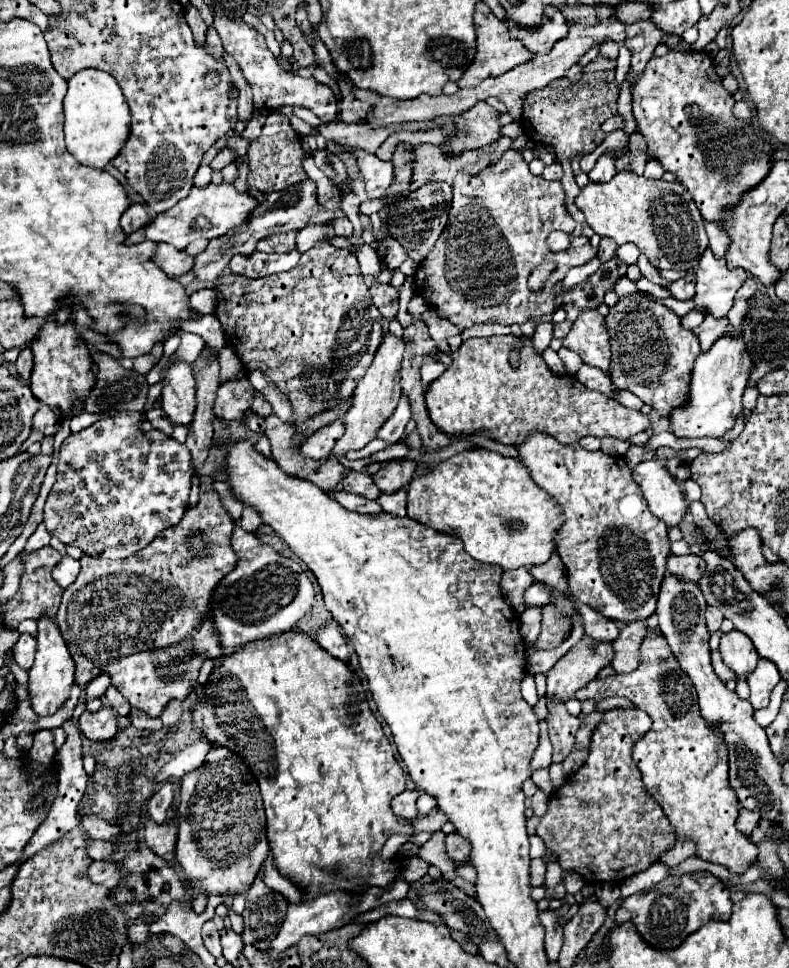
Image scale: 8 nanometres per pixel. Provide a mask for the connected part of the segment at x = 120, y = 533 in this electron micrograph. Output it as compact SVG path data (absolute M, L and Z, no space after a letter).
M121 412L117 416L109 416L109 418L101 418L99 422L95 422L93 426L77 432L77 434L69 434L65 438L65 442L61 444L59 450L59 460L57 460L57 480L49 492L49 498L45 502L45 528L51 536L59 538L63 544L67 546L77 546L83 550L83 554L93 556L93 558L111 558L111 560L119 560L119 558L127 558L131 554L135 554L137 550L145 548L149 542L153 542L153 538L157 538L157 534L161 534L161 530L167 530L169 526L175 526L175 522L179 522L187 510L187 498L189 498L189 488L191 488L191 476L193 476L193 468L191 468L191 454L185 448L185 444L175 442L173 438L163 436L159 430L155 430L149 420L145 418L143 412Z

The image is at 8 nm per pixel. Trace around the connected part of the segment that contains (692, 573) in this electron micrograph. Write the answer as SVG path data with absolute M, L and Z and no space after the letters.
M689 554L689 556L669 556L667 560L667 572L679 576L685 582L699 582L701 574L705 572L705 560L701 556Z

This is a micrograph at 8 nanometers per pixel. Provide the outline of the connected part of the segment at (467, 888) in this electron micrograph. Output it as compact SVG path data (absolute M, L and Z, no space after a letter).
M435 832L435 834L431 836L431 840L425 842L425 844L419 848L417 856L423 858L423 860L427 860L427 862L431 862L433 866L437 866L437 868L443 872L445 880L453 882L455 888L459 888L459 890L463 890L467 896L475 898L473 882L465 882L461 876L457 876L457 874L455 874L455 864L447 858L445 834L443 834L443 832Z

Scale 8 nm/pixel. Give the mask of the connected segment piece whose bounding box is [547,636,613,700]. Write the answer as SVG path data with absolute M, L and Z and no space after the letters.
M583 636L547 674L547 696L567 700L597 678L599 670L613 660L609 642Z

